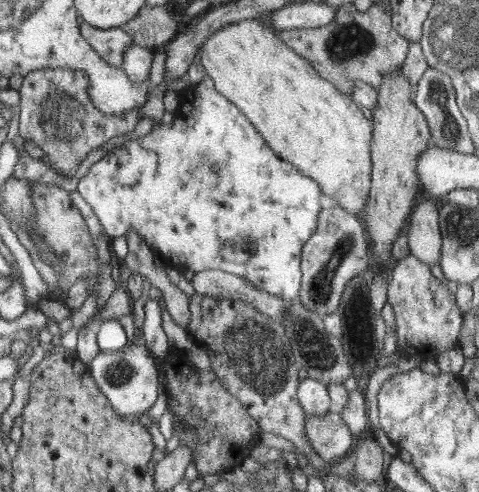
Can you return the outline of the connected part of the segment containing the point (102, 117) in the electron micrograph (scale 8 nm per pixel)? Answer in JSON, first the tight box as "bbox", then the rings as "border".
{"bbox":[18,66,142,181],"border":[[[53,66],[51,69],[38,69],[25,75],[19,90],[21,109],[18,112],[18,132],[20,136],[38,144],[44,150],[50,167],[55,168],[58,173],[65,175],[71,181],[87,167],[85,159],[90,151],[104,146],[110,138],[124,135],[134,130],[135,126],[140,126],[142,104],[136,109],[118,116],[103,114],[103,111],[95,106],[94,99],[90,97],[89,84],[90,78],[87,78],[87,74],[83,70],[74,70],[71,66]]]}

